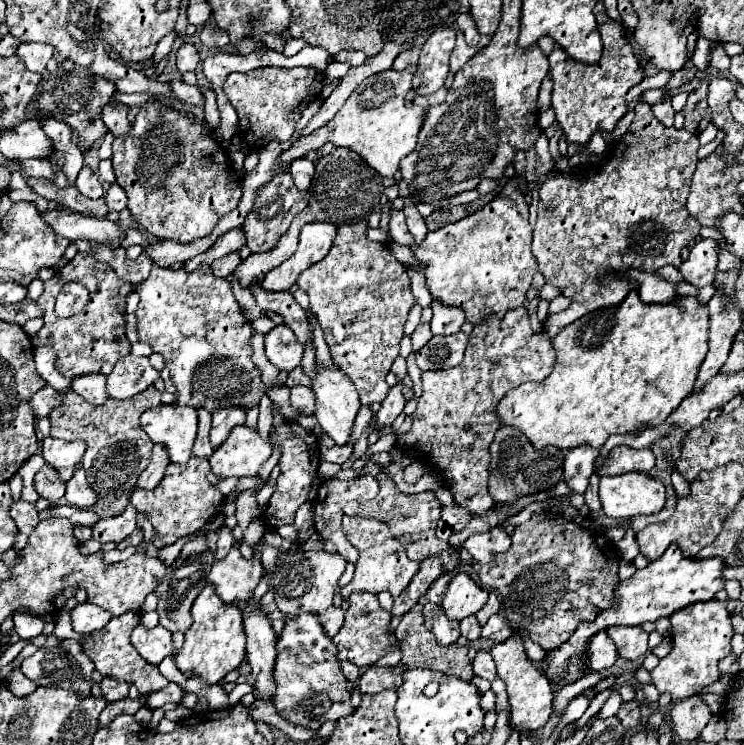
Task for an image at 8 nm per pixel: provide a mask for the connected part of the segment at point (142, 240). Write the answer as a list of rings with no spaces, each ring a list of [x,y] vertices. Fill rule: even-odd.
[[[129,228],[121,246],[126,249],[135,244],[139,244],[143,249],[150,245],[143,231],[137,228]]]

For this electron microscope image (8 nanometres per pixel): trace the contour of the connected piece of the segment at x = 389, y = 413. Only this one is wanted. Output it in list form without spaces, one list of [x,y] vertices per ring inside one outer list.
[[[398,385],[390,387],[390,391],[388,391],[386,399],[382,401],[382,407],[380,407],[378,415],[376,415],[378,425],[380,425],[380,427],[382,427],[382,425],[390,425],[390,423],[402,413],[404,405],[406,405],[406,399],[404,399],[400,387],[398,387]]]

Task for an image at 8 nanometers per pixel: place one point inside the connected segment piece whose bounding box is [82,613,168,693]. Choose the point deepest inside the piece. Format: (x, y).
(111, 652)

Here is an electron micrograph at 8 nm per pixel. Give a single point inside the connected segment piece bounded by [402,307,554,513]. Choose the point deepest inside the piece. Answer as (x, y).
(454, 423)

